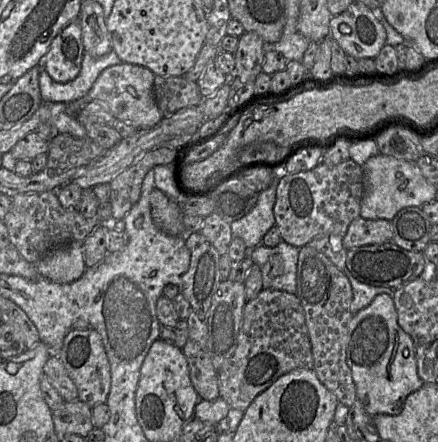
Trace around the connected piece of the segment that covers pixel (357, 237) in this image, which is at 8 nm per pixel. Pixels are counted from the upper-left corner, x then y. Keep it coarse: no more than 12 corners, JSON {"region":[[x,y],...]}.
{"region":[[391,221],[350,223],[342,246],[350,250],[392,241]]}

